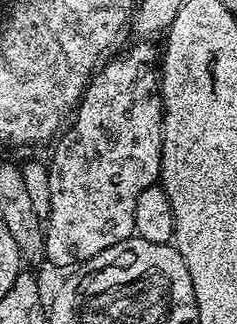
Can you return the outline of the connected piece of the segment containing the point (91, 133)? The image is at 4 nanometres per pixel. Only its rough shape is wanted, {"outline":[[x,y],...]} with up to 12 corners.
{"outline":[[160,51],[95,70],[53,144],[47,264],[131,238],[162,174]]}

